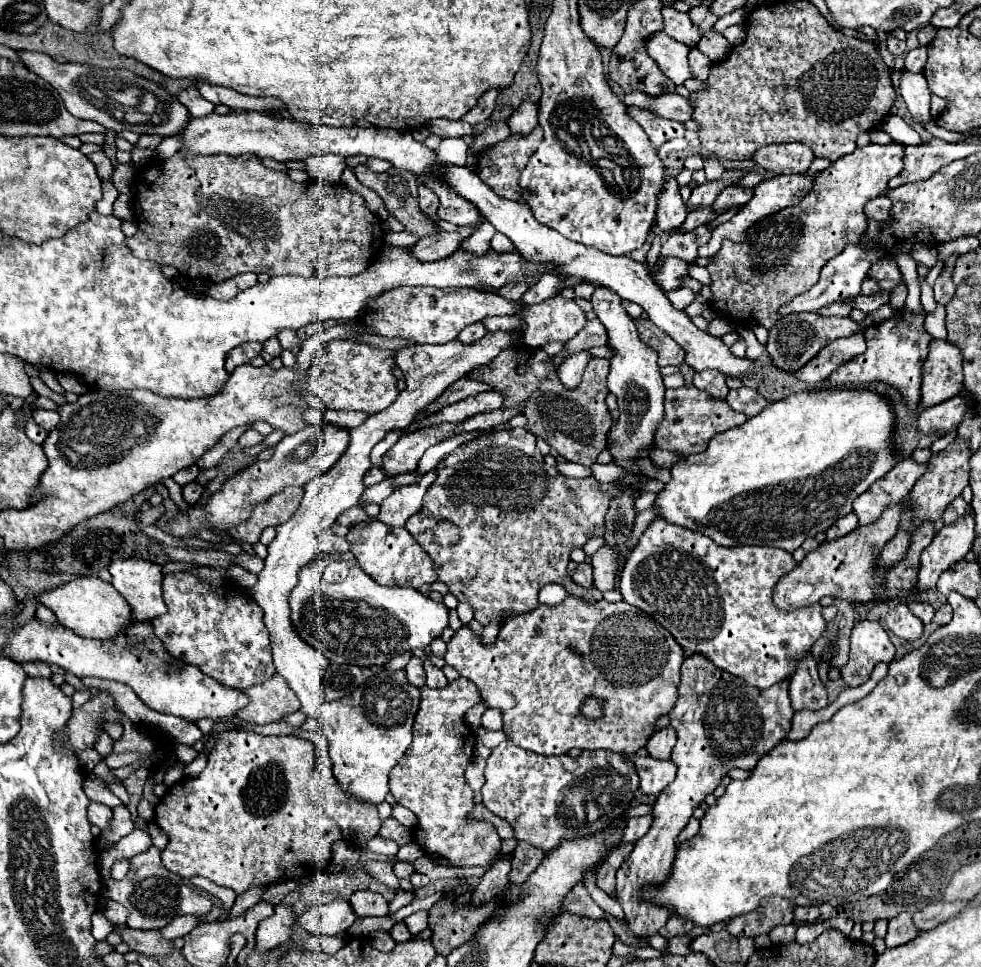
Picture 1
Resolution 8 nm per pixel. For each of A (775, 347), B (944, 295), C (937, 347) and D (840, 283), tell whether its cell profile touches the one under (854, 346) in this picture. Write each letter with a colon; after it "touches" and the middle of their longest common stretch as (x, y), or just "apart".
A: touches (827, 344)
B: apart
C: apart
D: apart

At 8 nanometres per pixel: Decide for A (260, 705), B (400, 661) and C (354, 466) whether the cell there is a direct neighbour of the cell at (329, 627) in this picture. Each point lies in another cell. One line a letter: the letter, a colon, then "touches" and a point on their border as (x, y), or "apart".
A: apart
B: touches (394, 655)
C: touches (290, 613)

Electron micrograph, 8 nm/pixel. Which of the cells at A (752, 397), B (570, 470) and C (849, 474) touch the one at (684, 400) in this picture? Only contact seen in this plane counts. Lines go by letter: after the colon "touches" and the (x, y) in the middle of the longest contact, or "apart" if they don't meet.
A: touches (734, 409)
B: apart
C: touches (716, 434)

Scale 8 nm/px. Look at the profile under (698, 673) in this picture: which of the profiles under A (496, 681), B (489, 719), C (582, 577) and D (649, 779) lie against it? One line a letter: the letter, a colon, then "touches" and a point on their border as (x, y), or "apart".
A: touches (678, 685)
B: apart
C: apart
D: touches (672, 779)

